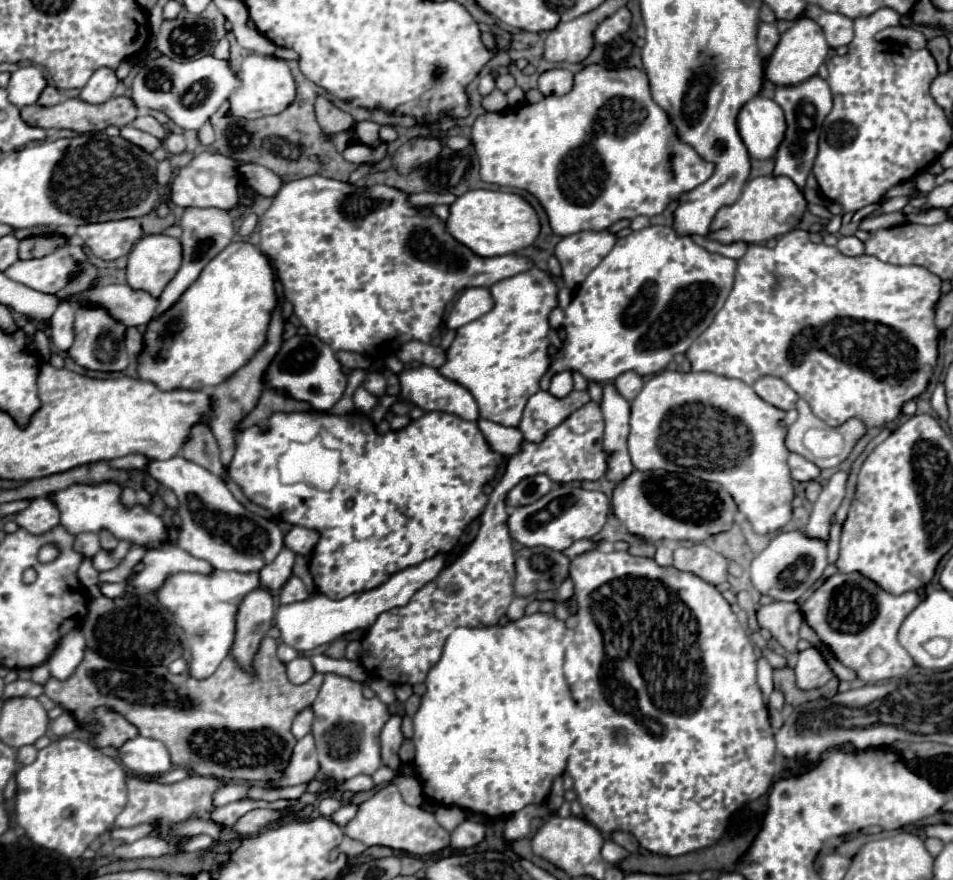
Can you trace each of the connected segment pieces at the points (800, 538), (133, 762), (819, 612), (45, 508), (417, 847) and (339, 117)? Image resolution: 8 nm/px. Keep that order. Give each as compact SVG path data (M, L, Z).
M802 531L778 533L768 547L752 559L752 585L776 601L796 601L812 583L816 583L828 567L828 543L824 539L808 537Z
M142 735L128 739L122 747L118 747L118 757L122 765L136 775L162 775L172 767L164 743Z
M834 573L804 603L804 617L820 641L832 649L836 659L856 671L858 679L876 683L904 677L916 663L898 643L898 629L904 617L920 603L918 591L892 595L880 589L862 573Z
M38 497L38 499L32 499L30 507L16 513L16 523L26 529L28 533L32 535L42 535L42 533L48 533L52 531L56 525L58 525L58 509L56 505L50 501L50 499L44 499L44 497Z
M386 785L368 801L358 807L356 817L344 827L344 833L352 839L362 841L364 845L384 845L396 851L406 851L410 855L428 855L436 853L450 845L450 837L446 829L442 829L434 817L434 813L422 807L410 807L404 803L396 785Z
M326 97L316 99L316 117L318 117L318 123L320 123L322 131L328 133L328 135L348 131L354 123L350 113L344 113L334 103L330 103Z

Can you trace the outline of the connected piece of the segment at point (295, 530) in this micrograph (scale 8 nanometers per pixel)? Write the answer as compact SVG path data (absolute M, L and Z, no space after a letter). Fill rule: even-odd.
M292 527L292 531L286 535L286 545L292 547L294 553L300 555L308 555L312 553L314 545L318 543L320 533L316 529L308 529L308 527Z

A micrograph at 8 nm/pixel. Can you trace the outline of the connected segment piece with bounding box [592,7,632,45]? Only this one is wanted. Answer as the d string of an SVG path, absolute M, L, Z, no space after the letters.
M626 7L618 9L614 15L610 15L608 19L604 19L604 21L594 29L594 33L592 33L594 43L606 45L606 43L612 41L614 37L622 35L622 33L630 27L630 19L632 19L632 15L630 15L630 11L628 11Z

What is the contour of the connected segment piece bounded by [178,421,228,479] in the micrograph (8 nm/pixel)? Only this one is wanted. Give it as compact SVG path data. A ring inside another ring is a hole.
M204 421L196 423L190 429L188 441L182 445L178 455L188 459L188 461L194 461L194 463L202 465L204 469L212 471L214 475L218 475L222 479L228 479L228 471L220 461L220 449L216 445L216 439L214 439L210 427Z

